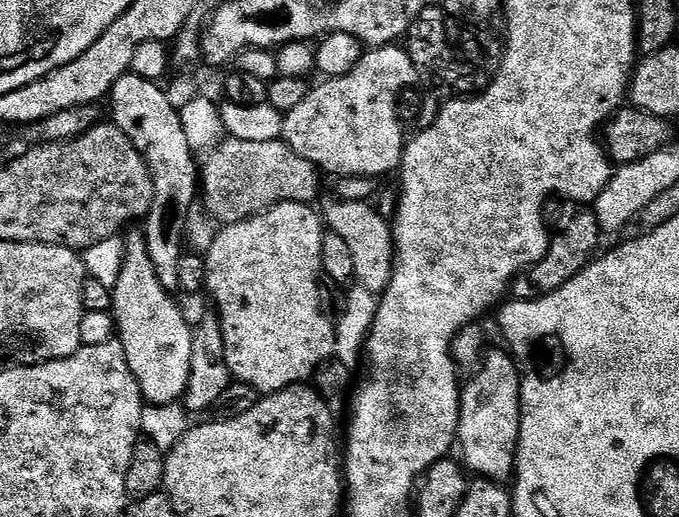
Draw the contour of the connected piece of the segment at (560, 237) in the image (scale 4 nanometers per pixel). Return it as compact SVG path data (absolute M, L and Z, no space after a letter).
M568 202L565 205L560 212L560 217L556 220L556 228L554 224L546 254L536 265L521 272L512 281L511 299L539 300L541 296L554 294L554 290L562 290L562 286L566 286L570 278L574 278L583 268L587 268L601 251L602 229L596 217L595 207L584 202Z

